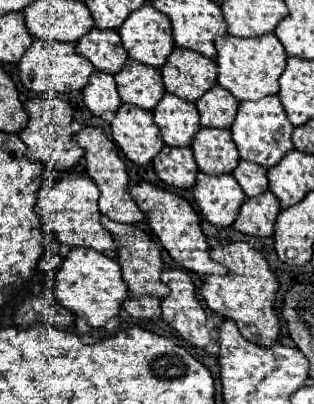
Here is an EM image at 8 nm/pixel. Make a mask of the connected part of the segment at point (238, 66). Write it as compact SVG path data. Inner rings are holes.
M274 34L258 36L258 38L234 38L234 36L222 36L216 42L218 52L218 84L226 88L238 102L246 100L260 100L264 96L278 94L278 78L286 68L288 54L284 52L284 46Z

